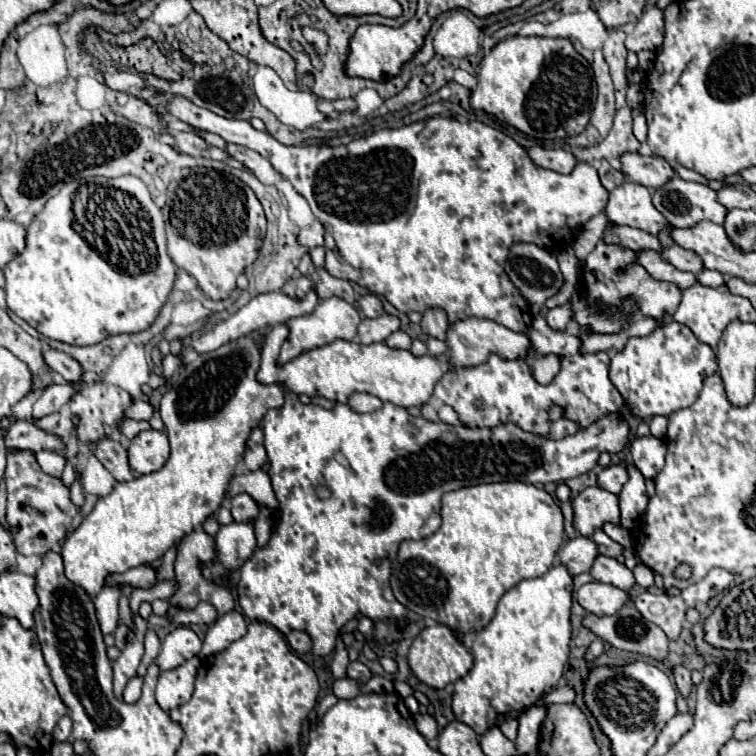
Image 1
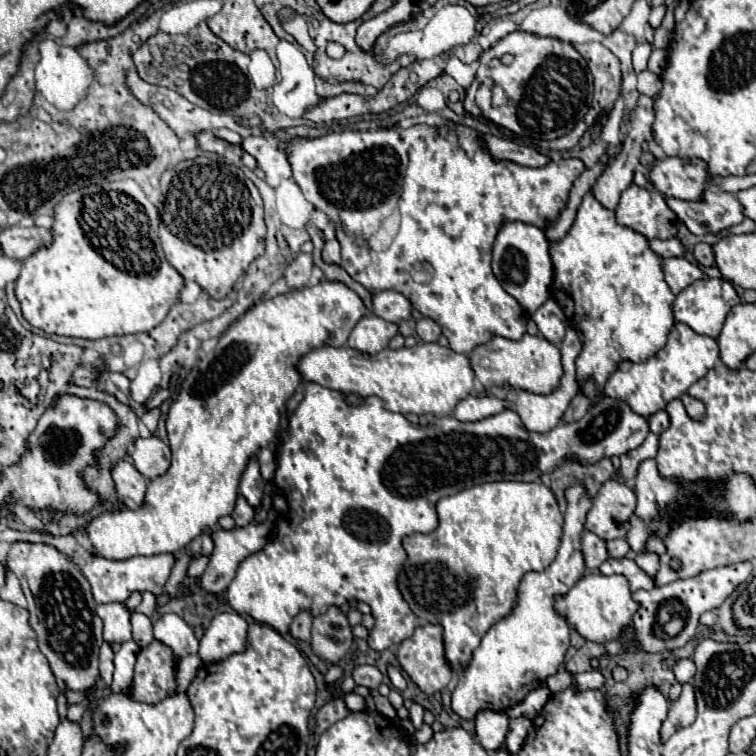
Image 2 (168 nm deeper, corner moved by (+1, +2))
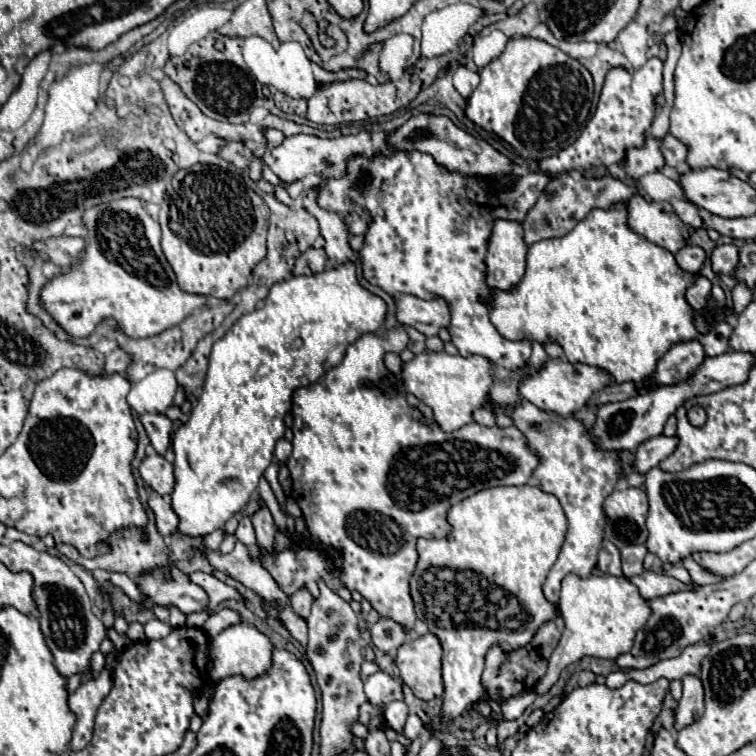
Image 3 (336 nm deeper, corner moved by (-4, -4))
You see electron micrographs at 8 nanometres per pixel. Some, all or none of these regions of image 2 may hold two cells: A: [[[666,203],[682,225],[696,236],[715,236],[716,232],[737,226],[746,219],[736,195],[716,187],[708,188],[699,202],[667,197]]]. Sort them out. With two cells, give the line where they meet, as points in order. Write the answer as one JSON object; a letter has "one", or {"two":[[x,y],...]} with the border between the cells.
{"A":"one"}

